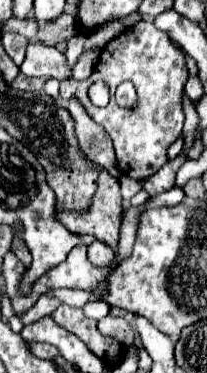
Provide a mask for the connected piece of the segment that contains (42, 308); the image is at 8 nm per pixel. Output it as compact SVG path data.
M43 295L43 297L35 303L35 307L29 309L29 311L25 311L23 315L19 315L19 319L27 325L27 323L33 323L33 319L39 319L39 317L43 317L43 315L51 315L57 307L59 307L59 301L57 301L57 299Z

